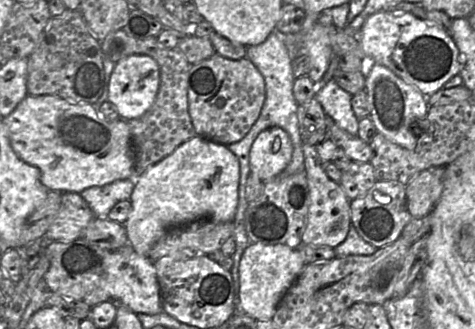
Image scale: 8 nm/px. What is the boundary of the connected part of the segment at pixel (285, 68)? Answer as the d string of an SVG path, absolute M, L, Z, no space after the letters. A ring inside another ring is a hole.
M275 30L272 32L269 37L261 44L256 46L247 46L245 58L249 59L258 71L263 76L265 82L265 101L261 109L260 115L252 126L247 135L240 141L226 145L228 149L236 155L239 160L240 165L240 180L239 180L239 198L238 205L236 208L236 213L233 219L234 232L233 237L235 239L235 251L232 255L233 264L230 270L234 284L234 294L235 294L235 308L236 312L238 311L237 307L237 296L239 292L239 273L238 266L240 263L241 256L245 248L249 244L249 239L246 234L245 225L244 225L244 216L245 211L248 206L248 201L246 200L246 183L250 175L250 163L249 155L253 142L257 136L264 130L272 127L280 127L289 135L292 145L293 145L293 154L292 159L285 170L280 174L281 176L295 175L299 173L305 173L305 164L304 164L304 155L302 151L302 140L299 133L298 117L297 117L297 108L299 104L294 98L293 95L293 84L295 81L293 71L292 71L292 58L290 57L287 48L284 43L284 35L279 31Z

